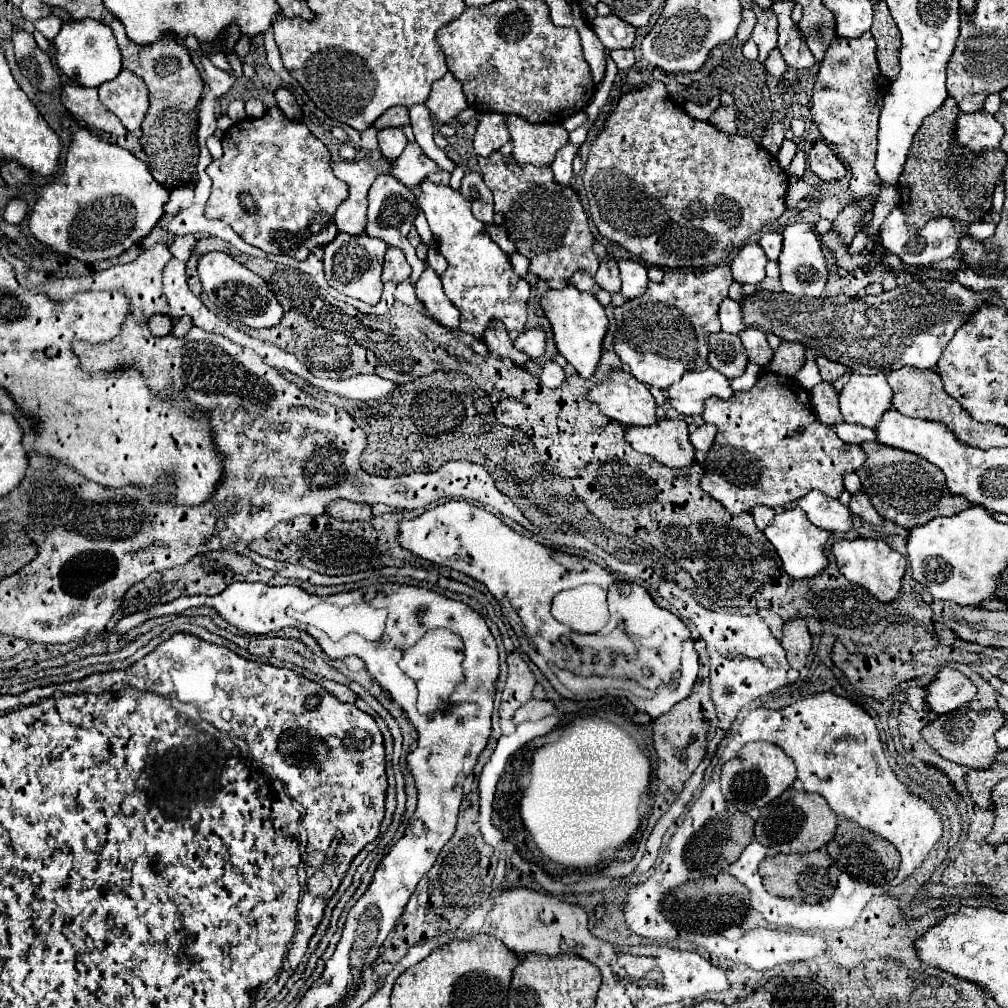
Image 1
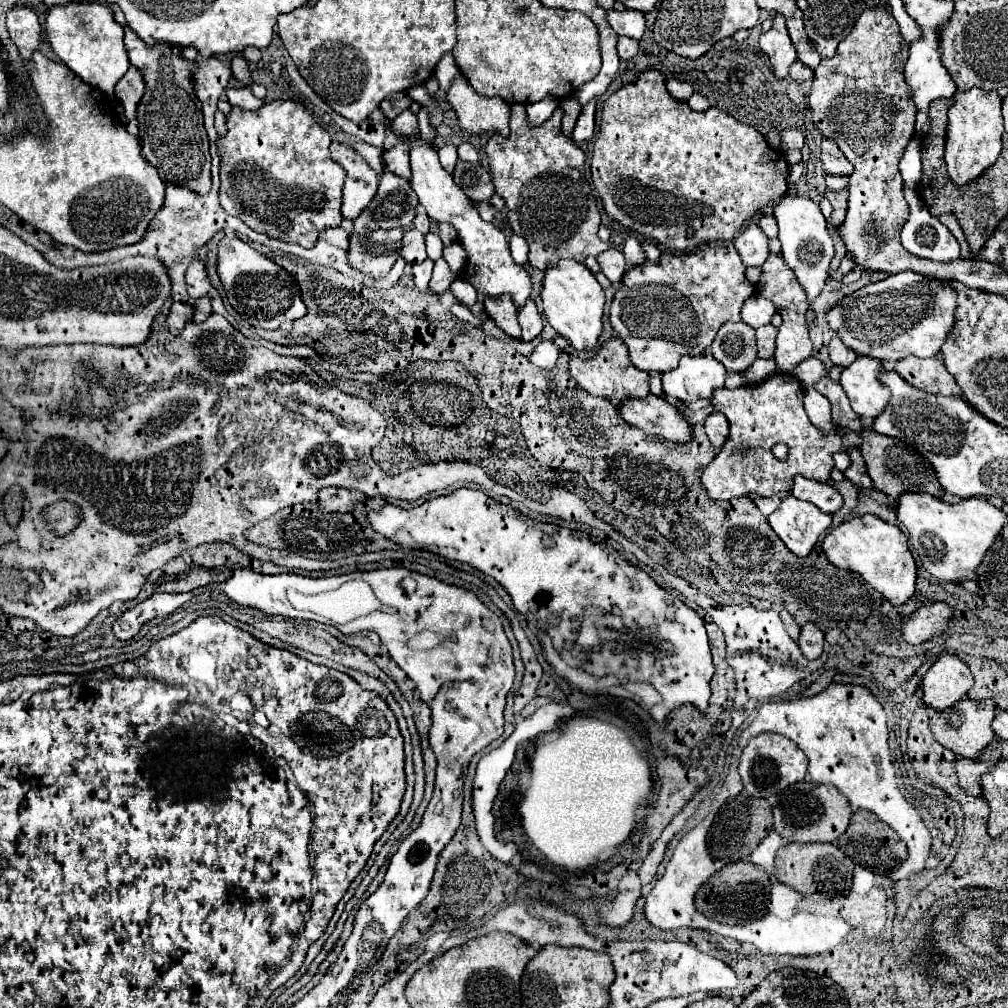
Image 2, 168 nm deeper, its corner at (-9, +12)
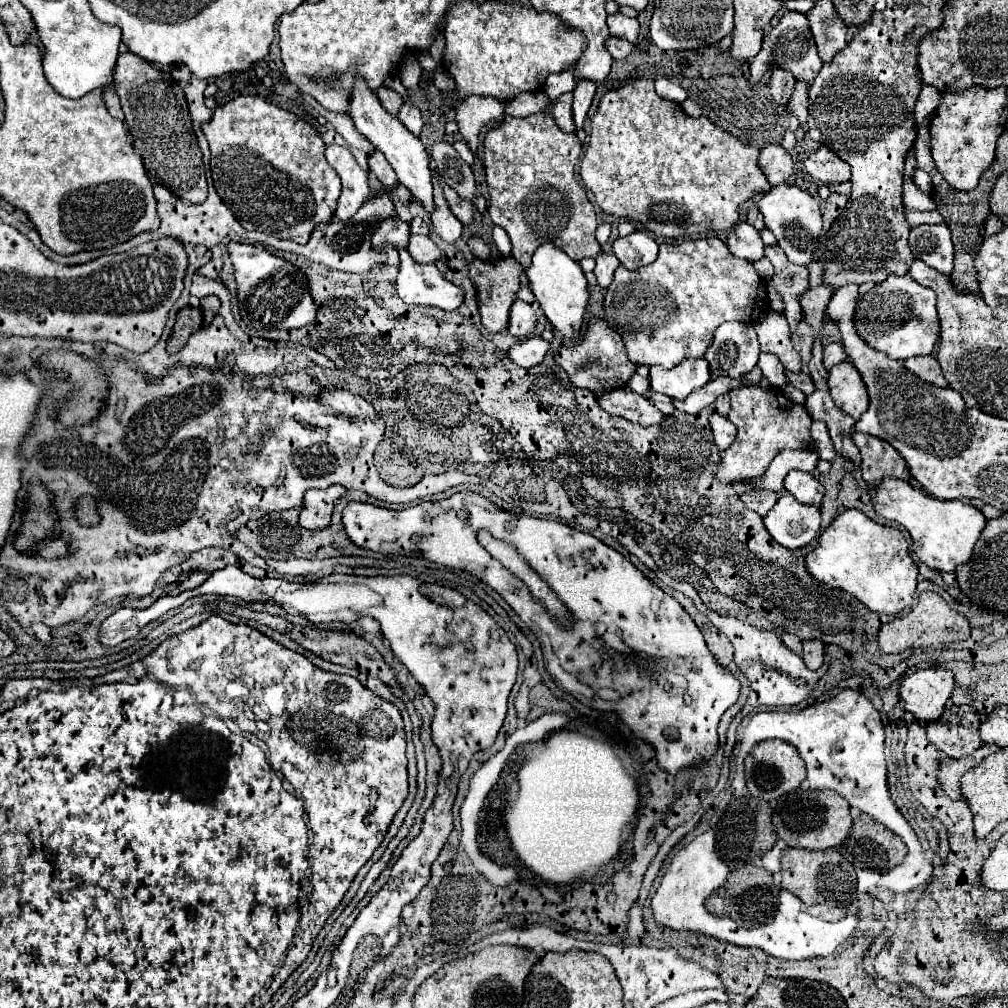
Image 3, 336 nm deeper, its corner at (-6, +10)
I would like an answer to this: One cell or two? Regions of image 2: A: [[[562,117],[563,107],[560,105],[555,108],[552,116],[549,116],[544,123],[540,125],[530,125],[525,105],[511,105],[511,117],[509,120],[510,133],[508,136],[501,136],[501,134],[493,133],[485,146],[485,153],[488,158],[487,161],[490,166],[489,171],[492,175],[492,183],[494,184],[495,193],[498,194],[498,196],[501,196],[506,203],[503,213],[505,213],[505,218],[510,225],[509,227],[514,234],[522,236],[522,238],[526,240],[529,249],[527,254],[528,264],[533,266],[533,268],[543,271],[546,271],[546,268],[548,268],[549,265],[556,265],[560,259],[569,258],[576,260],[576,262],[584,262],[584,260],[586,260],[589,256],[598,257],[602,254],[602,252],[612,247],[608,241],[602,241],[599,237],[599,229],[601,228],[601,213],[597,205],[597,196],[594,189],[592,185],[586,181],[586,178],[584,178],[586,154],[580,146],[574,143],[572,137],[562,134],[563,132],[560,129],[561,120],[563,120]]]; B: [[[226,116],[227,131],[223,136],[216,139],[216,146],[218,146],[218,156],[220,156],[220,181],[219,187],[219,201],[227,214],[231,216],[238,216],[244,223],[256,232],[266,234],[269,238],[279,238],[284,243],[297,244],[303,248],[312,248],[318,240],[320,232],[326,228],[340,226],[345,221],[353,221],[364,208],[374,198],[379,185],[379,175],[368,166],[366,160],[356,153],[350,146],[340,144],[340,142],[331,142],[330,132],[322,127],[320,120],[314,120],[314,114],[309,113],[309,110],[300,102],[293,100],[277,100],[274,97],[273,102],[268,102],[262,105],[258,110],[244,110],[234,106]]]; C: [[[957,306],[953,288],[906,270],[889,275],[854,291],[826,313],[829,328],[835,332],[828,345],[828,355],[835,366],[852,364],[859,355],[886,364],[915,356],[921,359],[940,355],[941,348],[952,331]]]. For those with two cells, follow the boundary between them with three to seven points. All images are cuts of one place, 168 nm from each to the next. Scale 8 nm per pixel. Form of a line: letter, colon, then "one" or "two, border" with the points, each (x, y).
A: one
B: two, border (330, 143), (328, 146), (329, 155), (345, 171), (340, 204), (340, 213), (344, 221)
C: two, border (836, 335), (847, 345), (858, 355)

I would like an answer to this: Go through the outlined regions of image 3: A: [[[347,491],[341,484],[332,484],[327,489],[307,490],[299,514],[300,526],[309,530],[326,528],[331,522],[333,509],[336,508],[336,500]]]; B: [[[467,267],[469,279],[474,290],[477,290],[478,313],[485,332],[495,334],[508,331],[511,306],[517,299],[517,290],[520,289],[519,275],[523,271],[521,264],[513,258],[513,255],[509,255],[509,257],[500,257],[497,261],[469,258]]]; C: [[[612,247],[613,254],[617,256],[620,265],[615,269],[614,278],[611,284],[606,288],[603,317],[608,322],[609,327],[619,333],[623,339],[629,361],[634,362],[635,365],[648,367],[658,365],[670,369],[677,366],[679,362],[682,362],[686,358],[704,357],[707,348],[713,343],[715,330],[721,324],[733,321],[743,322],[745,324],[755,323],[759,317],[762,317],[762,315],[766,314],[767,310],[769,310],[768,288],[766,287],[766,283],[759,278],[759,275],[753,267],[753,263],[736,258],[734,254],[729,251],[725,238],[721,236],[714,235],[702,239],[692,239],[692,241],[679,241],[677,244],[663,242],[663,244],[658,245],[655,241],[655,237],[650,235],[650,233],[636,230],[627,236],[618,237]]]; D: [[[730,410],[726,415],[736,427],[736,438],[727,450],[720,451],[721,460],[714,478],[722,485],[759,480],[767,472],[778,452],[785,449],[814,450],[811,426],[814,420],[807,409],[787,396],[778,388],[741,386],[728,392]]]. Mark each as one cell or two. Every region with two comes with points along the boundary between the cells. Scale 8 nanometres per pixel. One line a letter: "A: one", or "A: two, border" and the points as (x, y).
A: one
B: one
C: two, border (658, 245), (657, 255), (651, 263), (641, 265), (635, 269), (628, 269), (620, 265)
D: one

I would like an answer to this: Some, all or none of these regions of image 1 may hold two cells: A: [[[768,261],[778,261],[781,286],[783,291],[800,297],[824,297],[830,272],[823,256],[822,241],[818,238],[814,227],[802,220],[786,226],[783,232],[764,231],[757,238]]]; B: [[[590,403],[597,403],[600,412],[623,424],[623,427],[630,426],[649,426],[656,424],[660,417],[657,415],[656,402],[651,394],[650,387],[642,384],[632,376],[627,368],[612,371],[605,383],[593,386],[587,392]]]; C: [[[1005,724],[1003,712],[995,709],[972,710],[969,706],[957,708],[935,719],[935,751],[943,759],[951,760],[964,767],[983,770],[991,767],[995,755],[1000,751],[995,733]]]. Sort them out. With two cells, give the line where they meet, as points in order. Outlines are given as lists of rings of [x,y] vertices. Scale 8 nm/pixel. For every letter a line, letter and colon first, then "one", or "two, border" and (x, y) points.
A: two, border (782, 233), (782, 249), (779, 252), (778, 260)
B: one
C: one

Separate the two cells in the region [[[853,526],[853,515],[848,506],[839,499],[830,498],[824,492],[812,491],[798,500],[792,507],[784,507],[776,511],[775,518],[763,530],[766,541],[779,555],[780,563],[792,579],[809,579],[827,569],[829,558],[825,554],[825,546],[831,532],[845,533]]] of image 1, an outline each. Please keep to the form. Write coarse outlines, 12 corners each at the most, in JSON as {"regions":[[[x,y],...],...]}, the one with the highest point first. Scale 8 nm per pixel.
{"regions":[[[809,492],[796,505],[811,524],[829,533],[853,526],[848,506],[824,492]],[[799,505],[778,509],[762,532],[792,579],[827,569],[830,533]]]}

